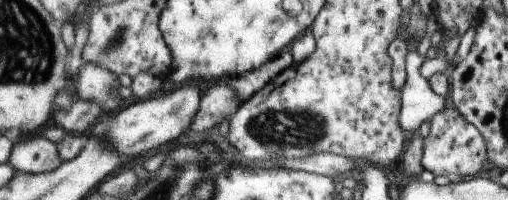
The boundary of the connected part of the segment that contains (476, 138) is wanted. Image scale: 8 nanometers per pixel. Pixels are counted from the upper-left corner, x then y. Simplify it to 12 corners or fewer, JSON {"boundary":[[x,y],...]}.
{"boundary":[[447,105],[429,119],[420,165],[469,177],[487,160],[481,133]]}

